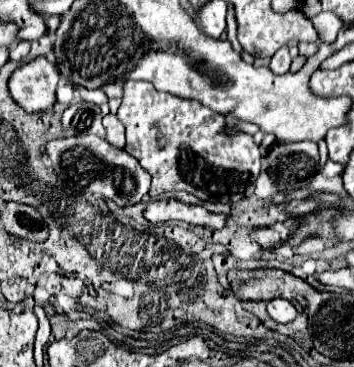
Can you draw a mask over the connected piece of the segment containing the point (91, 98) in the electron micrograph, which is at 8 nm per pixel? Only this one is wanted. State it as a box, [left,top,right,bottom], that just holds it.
[74,86,108,105]

